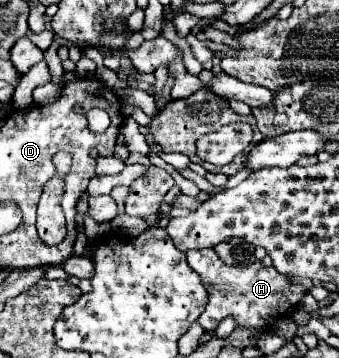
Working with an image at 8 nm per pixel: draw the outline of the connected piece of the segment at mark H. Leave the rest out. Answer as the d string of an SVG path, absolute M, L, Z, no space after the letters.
M214 248L188 250L186 260L188 266L202 278L202 284L208 292L206 310L198 318L204 330L214 330L226 316L234 316L240 326L270 330L270 322L282 316L290 316L290 312L306 294L306 288L290 284L290 278L278 274L274 266L264 268L260 262L254 262L250 266L228 266L218 258Z

